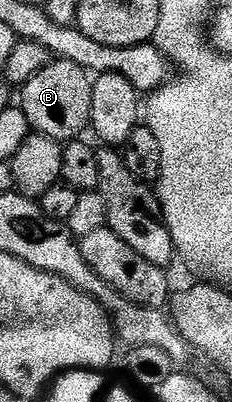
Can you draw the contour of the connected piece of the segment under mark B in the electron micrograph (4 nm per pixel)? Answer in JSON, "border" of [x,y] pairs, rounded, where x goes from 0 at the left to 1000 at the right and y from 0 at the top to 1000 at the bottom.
{"border":[[[263,144],[228,147],[129,204],[95,214],[103,251],[95,266],[125,311],[168,336],[207,338],[220,348],[289,353],[349,336],[358,318],[384,316],[397,286],[397,199],[384,182],[315,152]]]}

